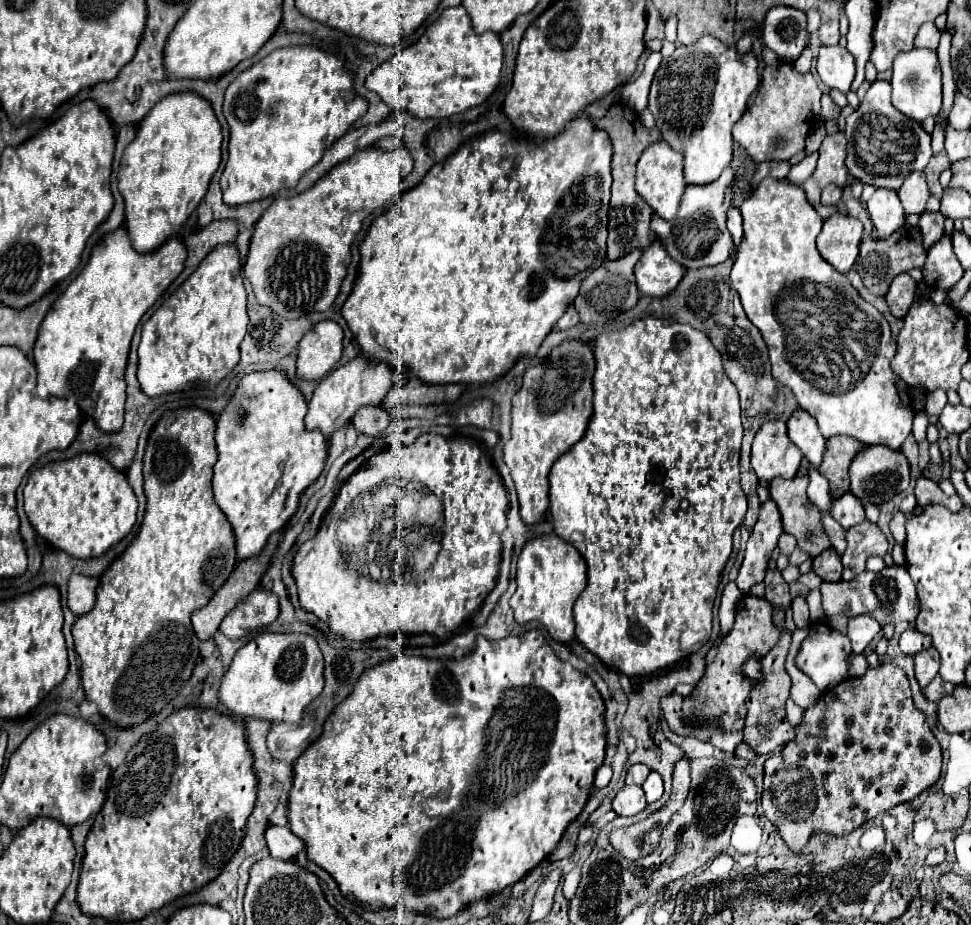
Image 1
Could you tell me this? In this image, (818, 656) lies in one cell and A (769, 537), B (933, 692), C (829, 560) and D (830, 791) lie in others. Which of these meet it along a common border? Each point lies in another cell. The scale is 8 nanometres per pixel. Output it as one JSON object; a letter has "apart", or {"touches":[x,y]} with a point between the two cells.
{"A":"apart","B":"apart","C":"apart","D":{"touches":[834,685]}}

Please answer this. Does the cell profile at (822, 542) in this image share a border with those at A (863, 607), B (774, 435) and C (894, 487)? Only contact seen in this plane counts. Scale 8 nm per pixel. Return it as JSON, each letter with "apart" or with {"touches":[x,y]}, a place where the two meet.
{"A":"apart","B":{"touches":[783,478]},"C":"apart"}

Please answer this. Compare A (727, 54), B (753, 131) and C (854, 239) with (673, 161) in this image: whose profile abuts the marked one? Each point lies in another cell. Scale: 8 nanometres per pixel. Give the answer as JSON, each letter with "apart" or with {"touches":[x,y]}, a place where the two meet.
{"A":{"touches":[679,153]},"B":"apart","C":"apart"}

